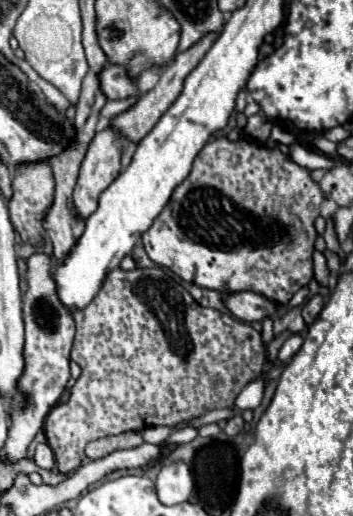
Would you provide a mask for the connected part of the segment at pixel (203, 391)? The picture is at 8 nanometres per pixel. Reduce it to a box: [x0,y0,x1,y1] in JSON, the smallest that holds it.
[43,266,265,474]

